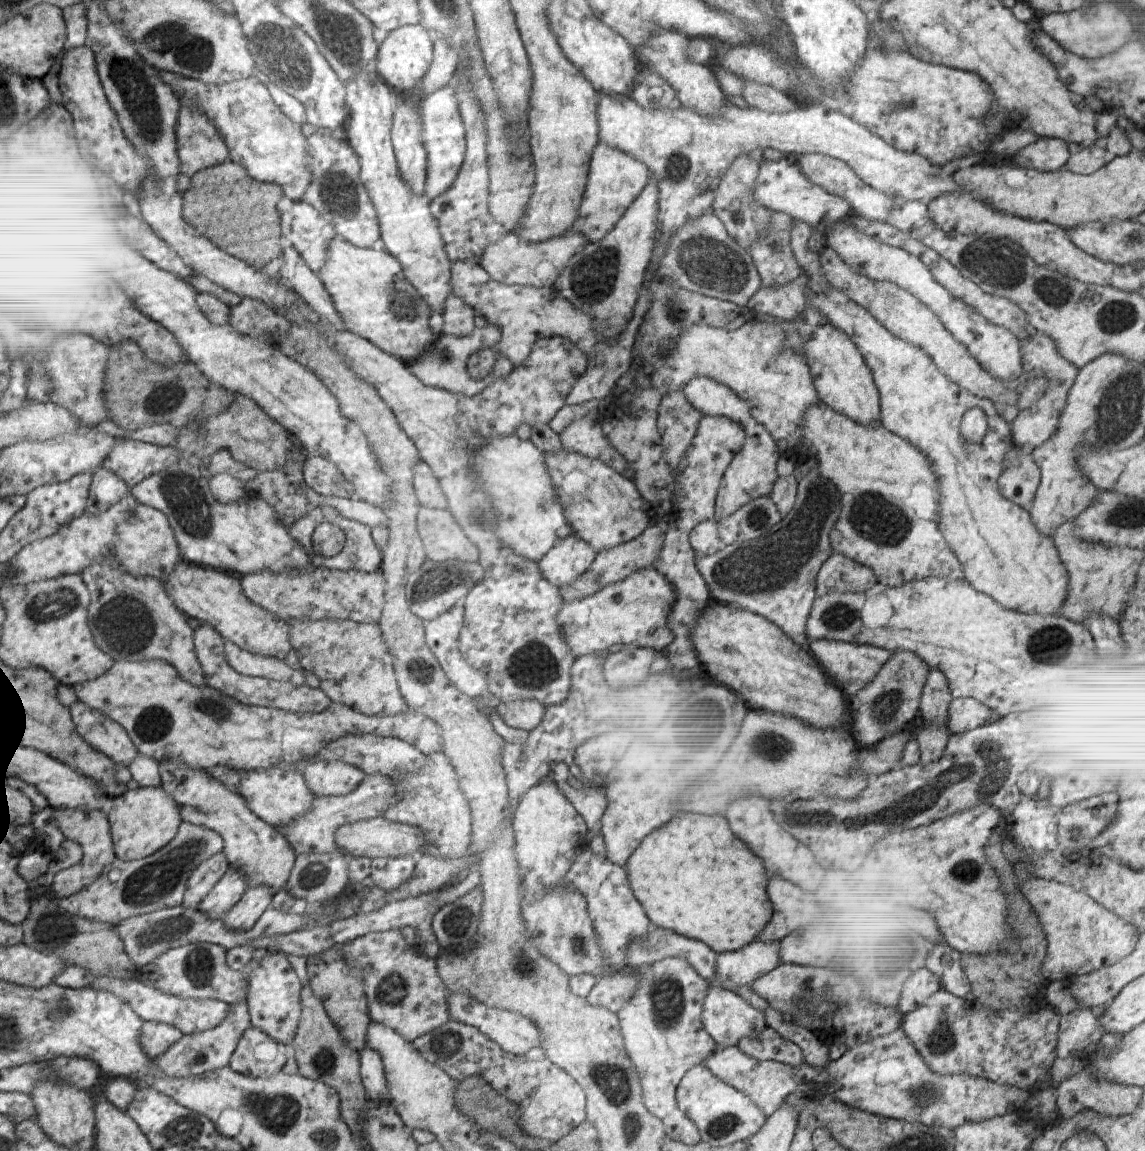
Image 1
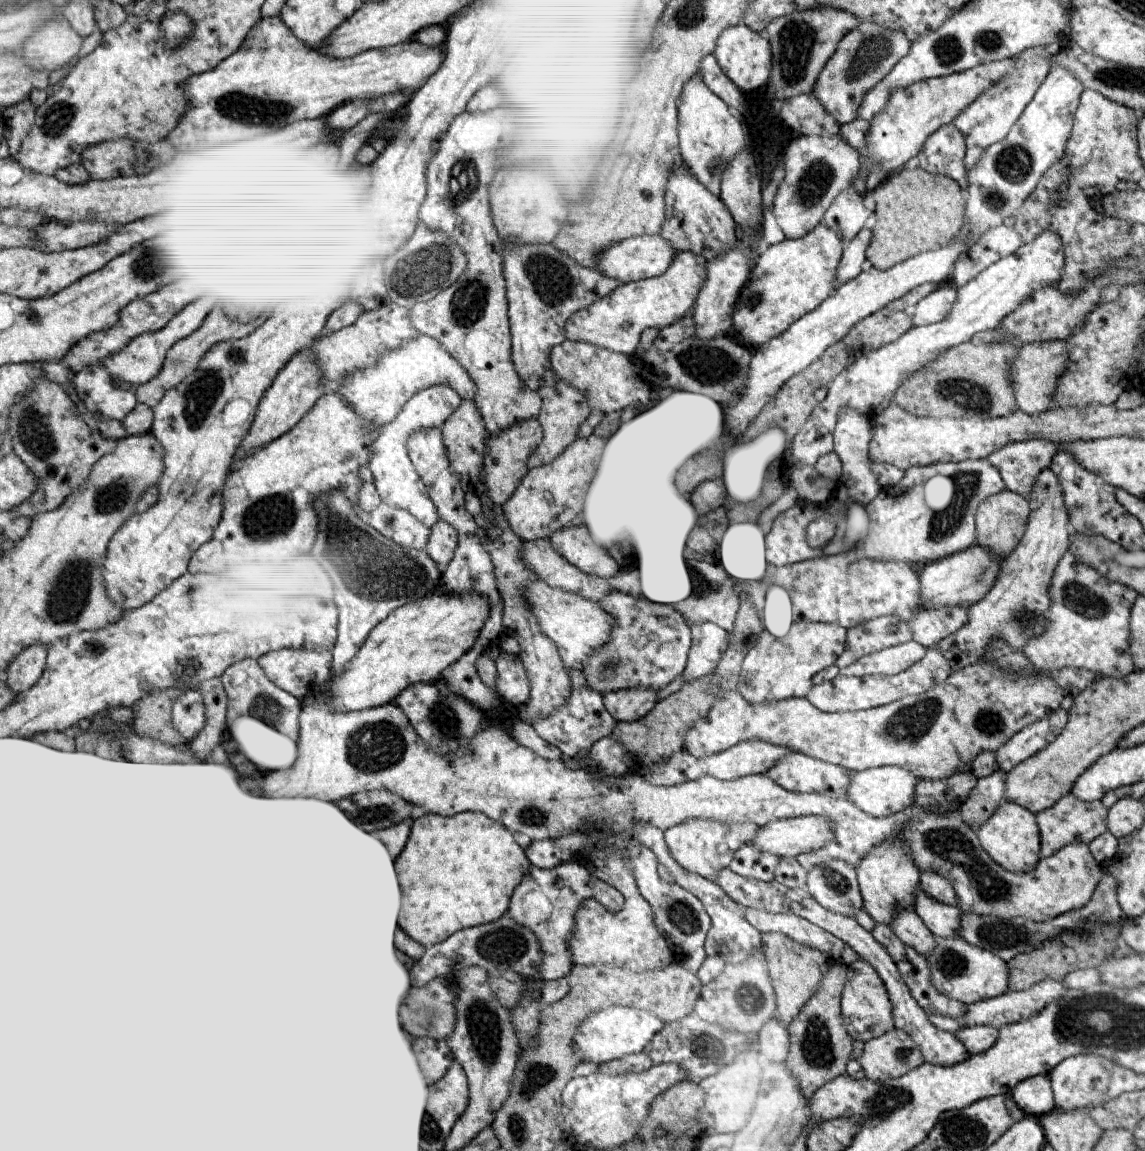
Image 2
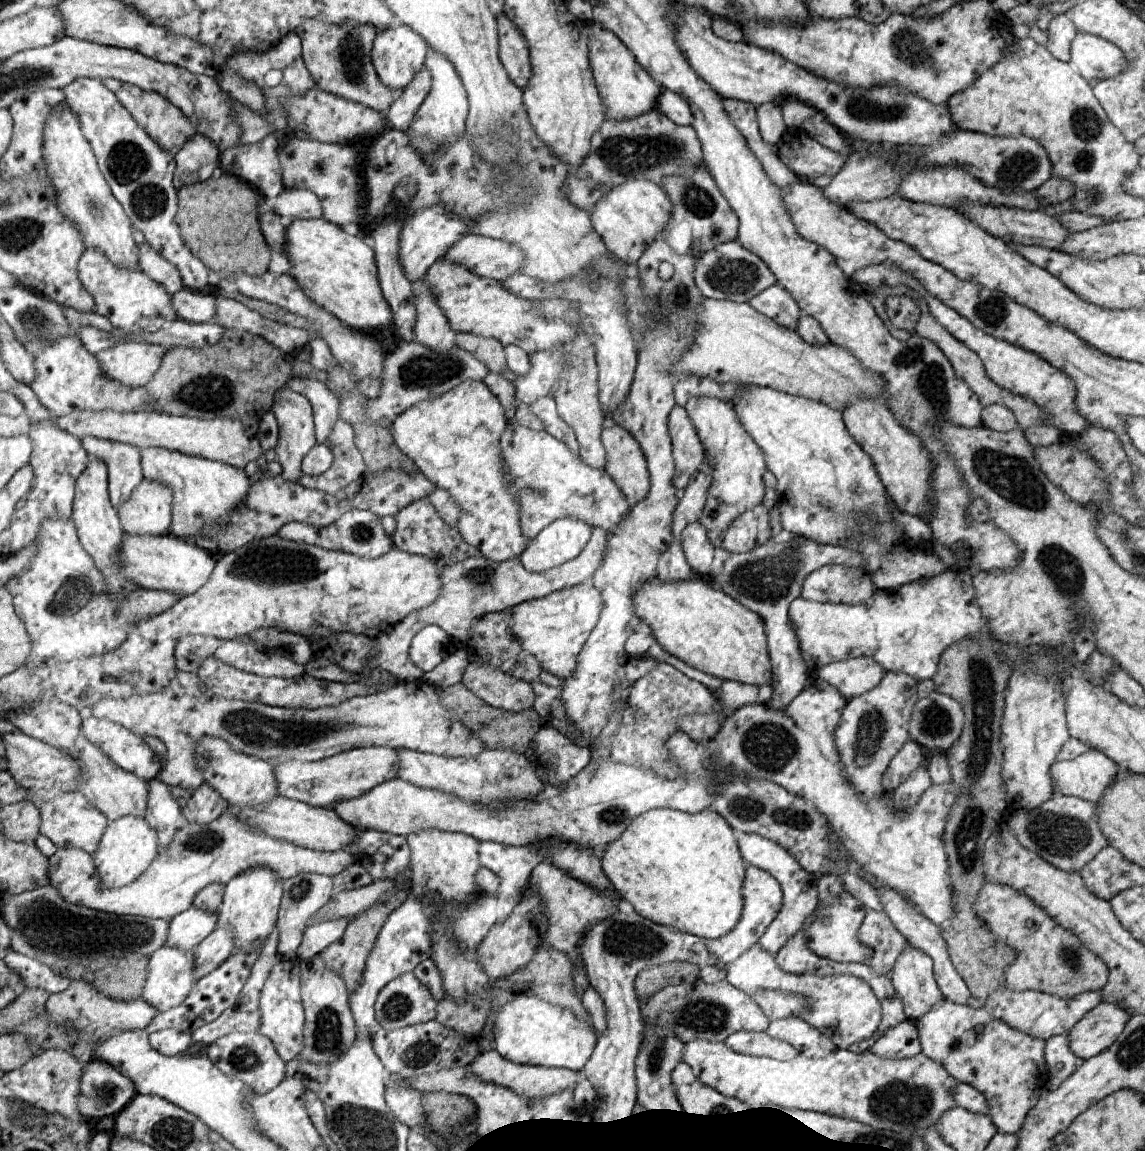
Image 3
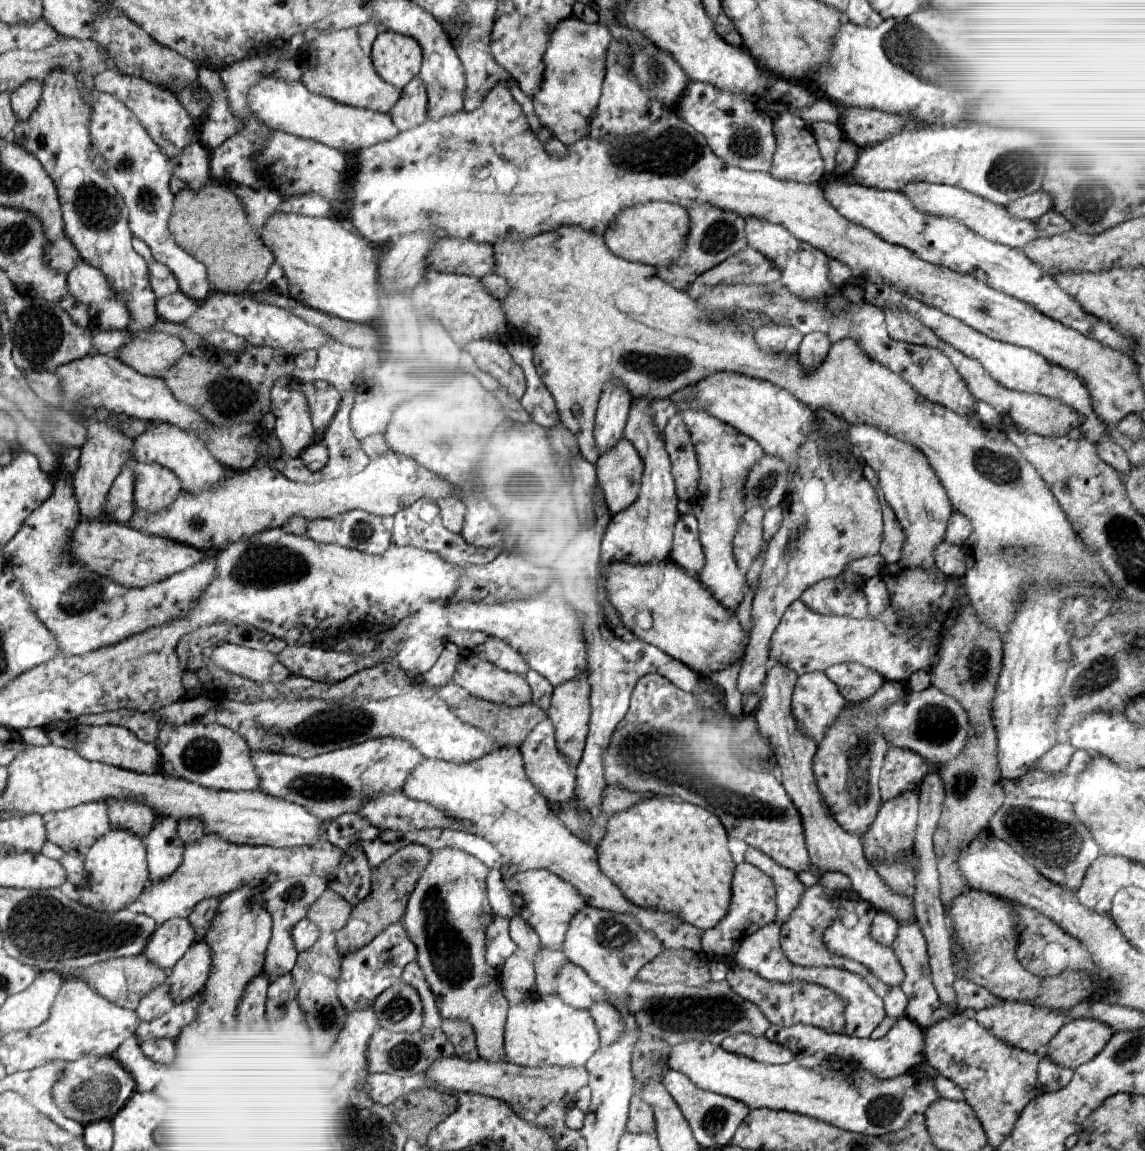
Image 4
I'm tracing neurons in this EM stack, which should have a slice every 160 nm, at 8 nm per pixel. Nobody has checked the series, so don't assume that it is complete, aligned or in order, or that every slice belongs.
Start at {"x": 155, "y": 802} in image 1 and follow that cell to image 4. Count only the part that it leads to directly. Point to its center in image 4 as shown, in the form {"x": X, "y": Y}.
{"x": 116, "y": 870}

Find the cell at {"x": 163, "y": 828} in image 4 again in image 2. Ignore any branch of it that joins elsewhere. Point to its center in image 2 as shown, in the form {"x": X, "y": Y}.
{"x": 990, "y": 792}

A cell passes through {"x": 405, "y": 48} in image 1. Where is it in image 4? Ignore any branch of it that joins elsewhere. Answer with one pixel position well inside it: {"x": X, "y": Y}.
{"x": 398, "y": 59}

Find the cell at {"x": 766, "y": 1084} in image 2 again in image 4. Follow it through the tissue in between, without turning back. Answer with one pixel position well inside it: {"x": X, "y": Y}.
{"x": 364, "y": 1133}

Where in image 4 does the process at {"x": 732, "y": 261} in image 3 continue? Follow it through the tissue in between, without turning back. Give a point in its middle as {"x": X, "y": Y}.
{"x": 747, "y": 268}

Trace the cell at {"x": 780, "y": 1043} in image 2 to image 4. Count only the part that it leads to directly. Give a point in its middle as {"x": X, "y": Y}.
{"x": 369, "y": 971}

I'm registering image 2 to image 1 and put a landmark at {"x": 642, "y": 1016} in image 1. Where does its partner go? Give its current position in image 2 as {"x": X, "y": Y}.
{"x": 502, "y": 1016}

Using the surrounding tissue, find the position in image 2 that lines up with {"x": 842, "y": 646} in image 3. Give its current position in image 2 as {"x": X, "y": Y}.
{"x": 302, "y": 646}

